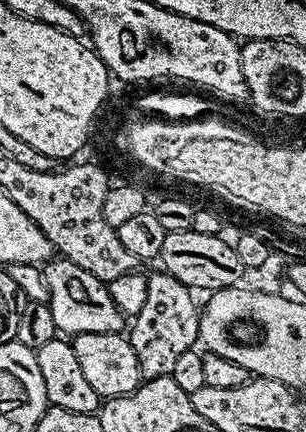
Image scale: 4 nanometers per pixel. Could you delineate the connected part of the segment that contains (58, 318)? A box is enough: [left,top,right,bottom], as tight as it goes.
[44,260,124,336]

